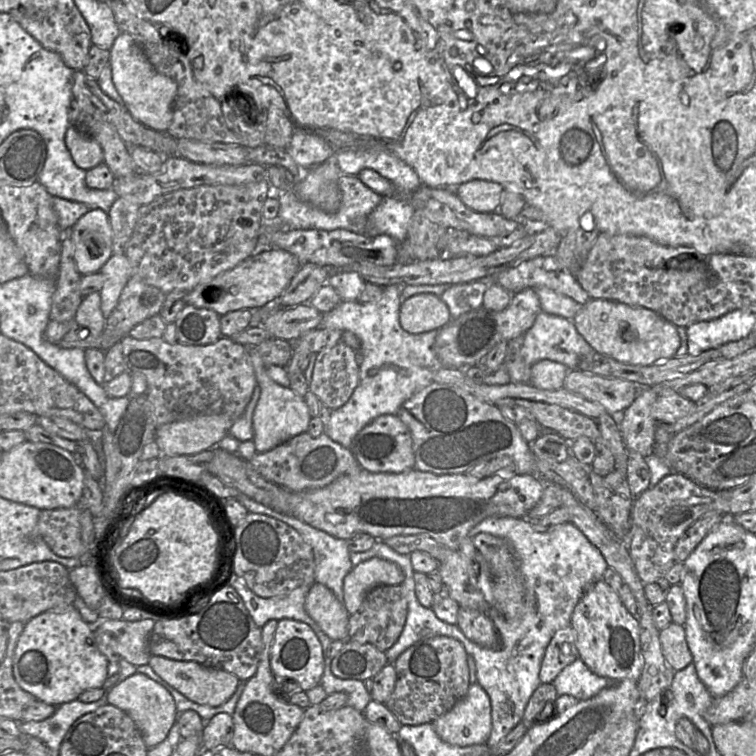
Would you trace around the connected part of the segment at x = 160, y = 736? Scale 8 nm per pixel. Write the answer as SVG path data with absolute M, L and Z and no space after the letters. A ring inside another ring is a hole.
M136 672L105 691L107 702L126 712L136 723L148 750L167 737L178 711L170 692L145 674Z

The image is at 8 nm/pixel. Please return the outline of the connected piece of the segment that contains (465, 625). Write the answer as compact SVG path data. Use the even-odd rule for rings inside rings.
M460 607L456 625L472 642L488 647L497 648L500 636L485 612Z

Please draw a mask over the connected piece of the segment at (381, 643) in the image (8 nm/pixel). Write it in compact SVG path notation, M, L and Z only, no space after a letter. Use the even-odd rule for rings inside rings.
M380 585L371 589L365 596L360 608L350 615L348 640L371 644L386 652L399 638L408 614L408 603L401 585Z

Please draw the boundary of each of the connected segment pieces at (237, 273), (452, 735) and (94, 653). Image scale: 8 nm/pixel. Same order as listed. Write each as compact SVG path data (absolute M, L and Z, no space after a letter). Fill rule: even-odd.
M271 248L254 253L234 268L188 292L186 304L213 310L219 316L236 310L257 310L276 303L301 266L293 254L282 249Z
M475 682L460 701L432 724L438 737L448 744L486 744L492 728L490 698Z
M74 607L46 611L25 624L15 649L13 674L23 690L57 707L88 689L101 688L108 677L108 664L95 642L94 627Z

